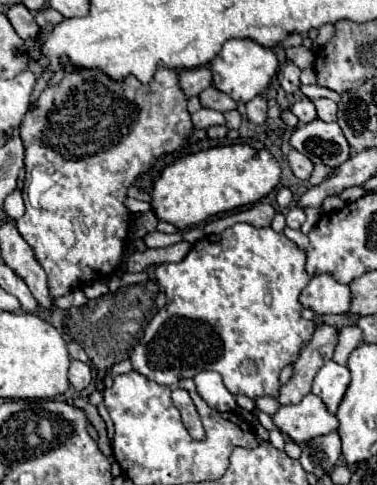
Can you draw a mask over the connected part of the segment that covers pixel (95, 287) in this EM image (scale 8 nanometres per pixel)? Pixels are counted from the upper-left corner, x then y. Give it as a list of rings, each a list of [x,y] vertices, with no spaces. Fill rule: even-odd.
[[[95,281],[83,288],[88,299],[94,299],[108,293],[108,287],[101,281]]]

